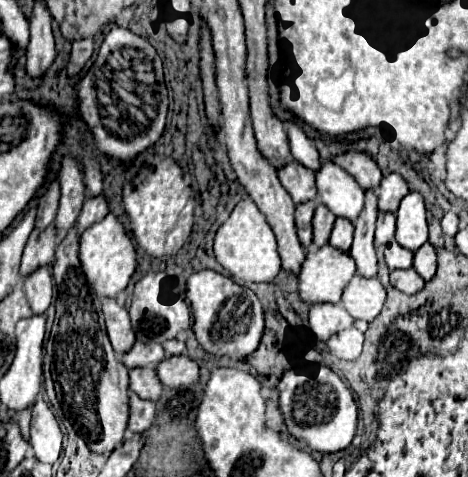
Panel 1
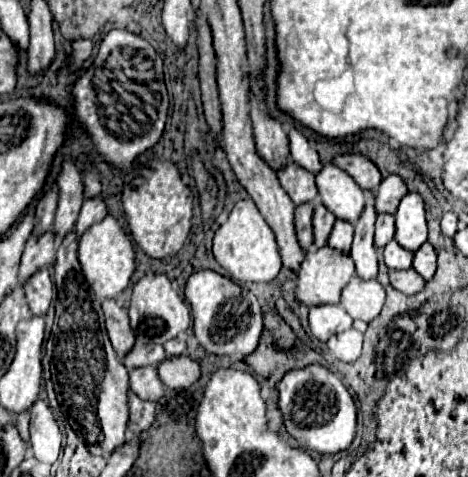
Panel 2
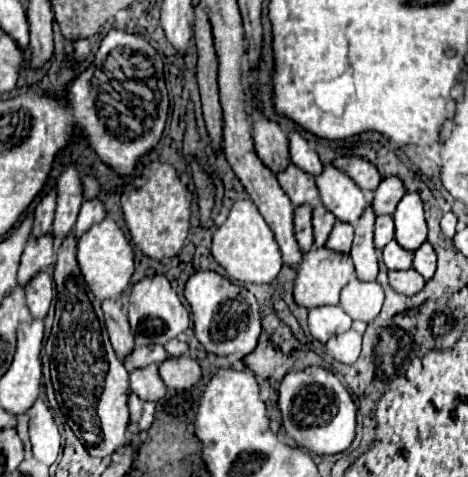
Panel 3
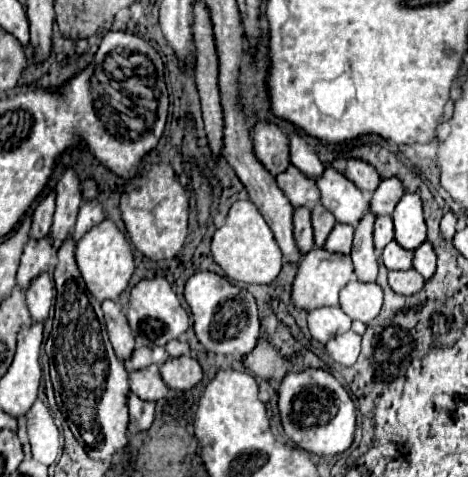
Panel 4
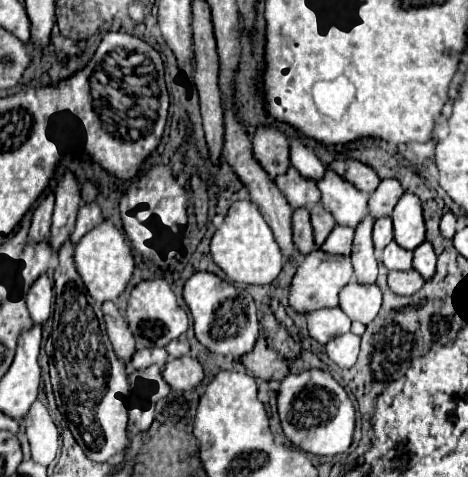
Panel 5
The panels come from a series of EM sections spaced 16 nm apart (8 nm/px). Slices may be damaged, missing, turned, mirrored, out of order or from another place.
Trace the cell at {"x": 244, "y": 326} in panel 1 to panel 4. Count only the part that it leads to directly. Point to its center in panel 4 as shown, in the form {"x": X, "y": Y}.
{"x": 227, "y": 322}

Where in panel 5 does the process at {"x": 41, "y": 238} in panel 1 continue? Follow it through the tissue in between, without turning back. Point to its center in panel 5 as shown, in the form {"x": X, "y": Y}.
{"x": 34, "y": 263}

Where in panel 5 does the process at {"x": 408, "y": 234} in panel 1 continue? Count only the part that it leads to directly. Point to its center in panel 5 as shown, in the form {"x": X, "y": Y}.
{"x": 409, "y": 226}

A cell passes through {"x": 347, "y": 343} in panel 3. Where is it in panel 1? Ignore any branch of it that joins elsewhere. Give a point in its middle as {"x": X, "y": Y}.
{"x": 348, "y": 345}

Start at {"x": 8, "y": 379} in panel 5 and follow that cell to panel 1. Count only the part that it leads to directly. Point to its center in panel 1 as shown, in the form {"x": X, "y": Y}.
{"x": 17, "y": 389}

